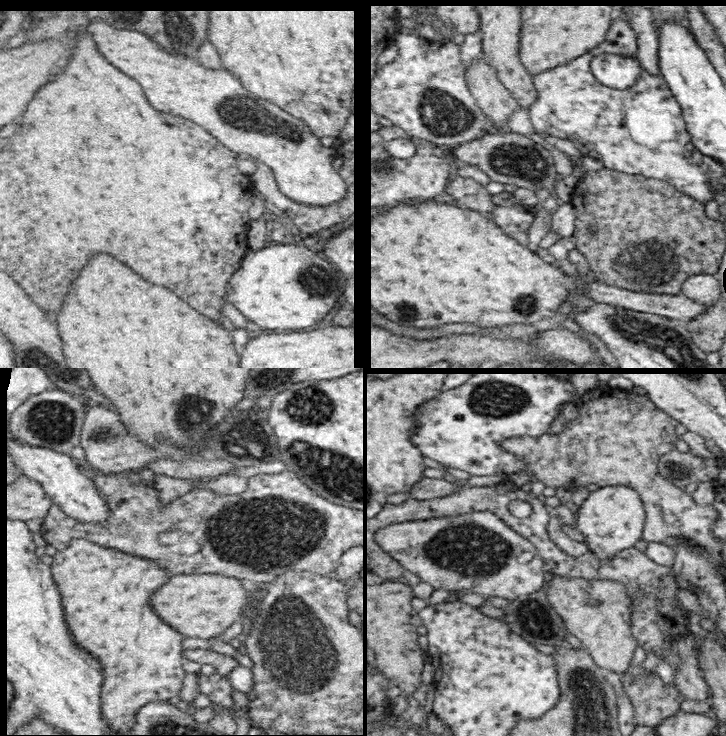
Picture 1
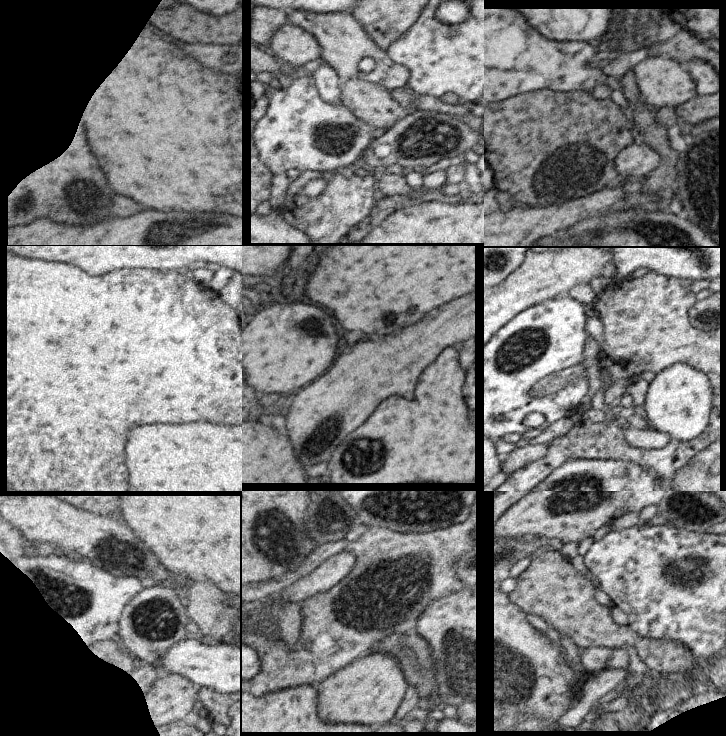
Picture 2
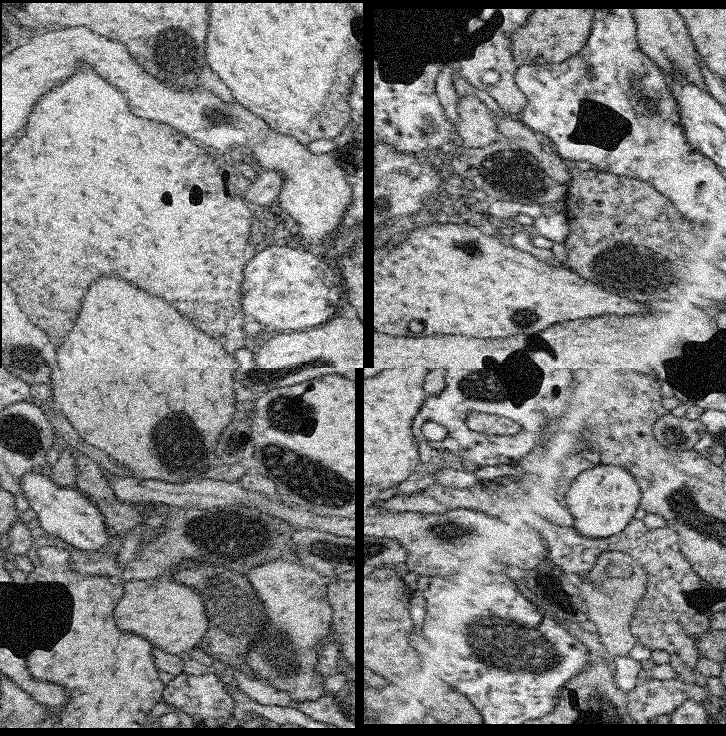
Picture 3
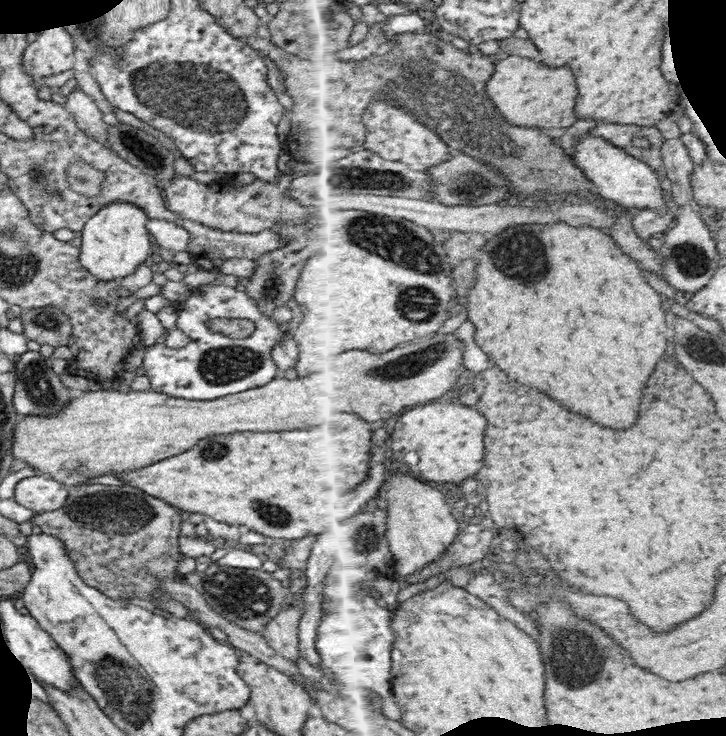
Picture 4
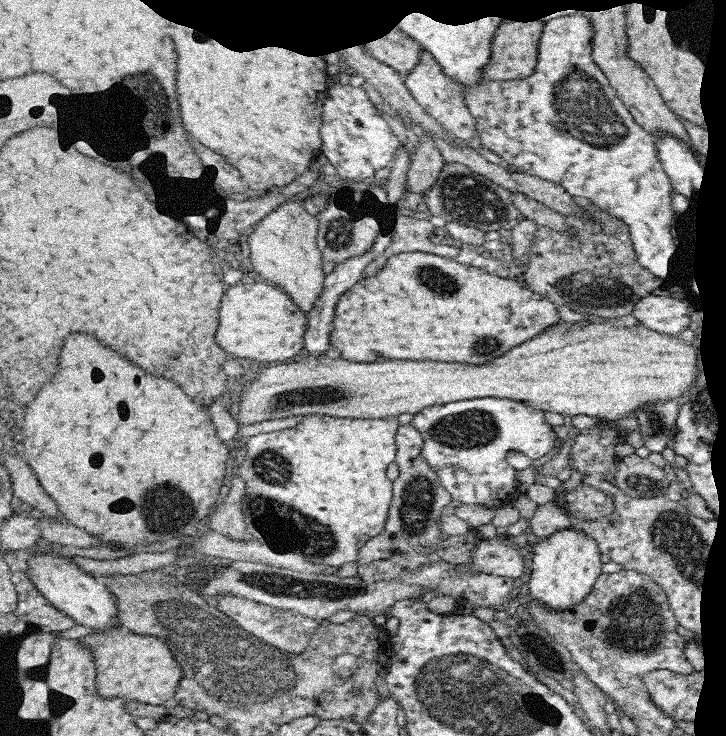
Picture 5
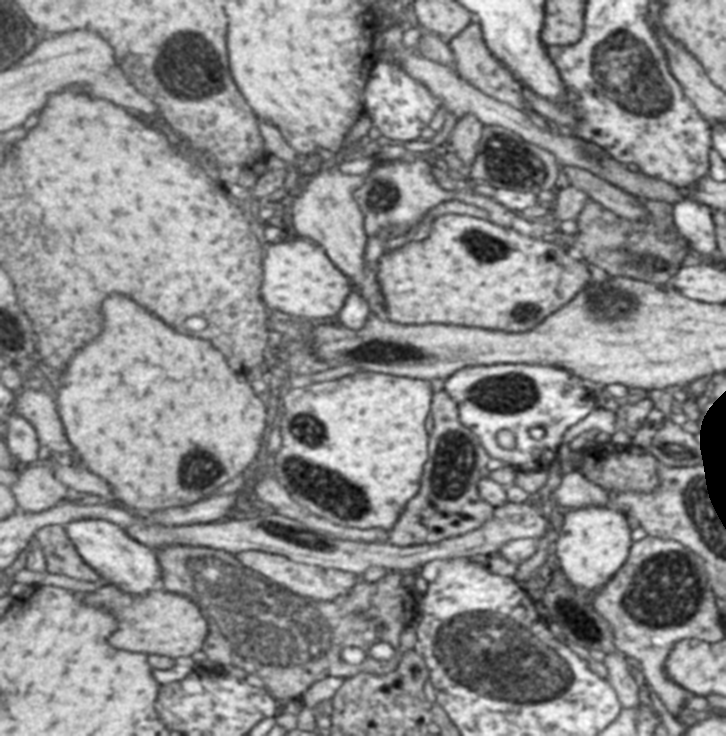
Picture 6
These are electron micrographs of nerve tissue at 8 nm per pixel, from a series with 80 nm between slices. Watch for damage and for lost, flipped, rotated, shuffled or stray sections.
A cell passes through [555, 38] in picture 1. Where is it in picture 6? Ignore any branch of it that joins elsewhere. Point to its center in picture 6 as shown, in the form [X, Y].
[568, 8]

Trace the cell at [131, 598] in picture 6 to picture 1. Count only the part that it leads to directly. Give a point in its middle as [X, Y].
[202, 607]

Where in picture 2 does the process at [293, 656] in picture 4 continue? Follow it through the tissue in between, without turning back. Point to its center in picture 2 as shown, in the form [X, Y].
[374, 104]

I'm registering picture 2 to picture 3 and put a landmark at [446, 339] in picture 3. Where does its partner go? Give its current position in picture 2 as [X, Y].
[440, 309]

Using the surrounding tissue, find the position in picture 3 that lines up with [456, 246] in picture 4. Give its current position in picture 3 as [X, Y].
[247, 471]

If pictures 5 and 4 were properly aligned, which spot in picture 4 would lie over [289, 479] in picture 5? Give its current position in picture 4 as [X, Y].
[397, 289]

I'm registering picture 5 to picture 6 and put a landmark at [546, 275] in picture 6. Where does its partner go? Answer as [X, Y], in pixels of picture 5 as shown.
[508, 310]

